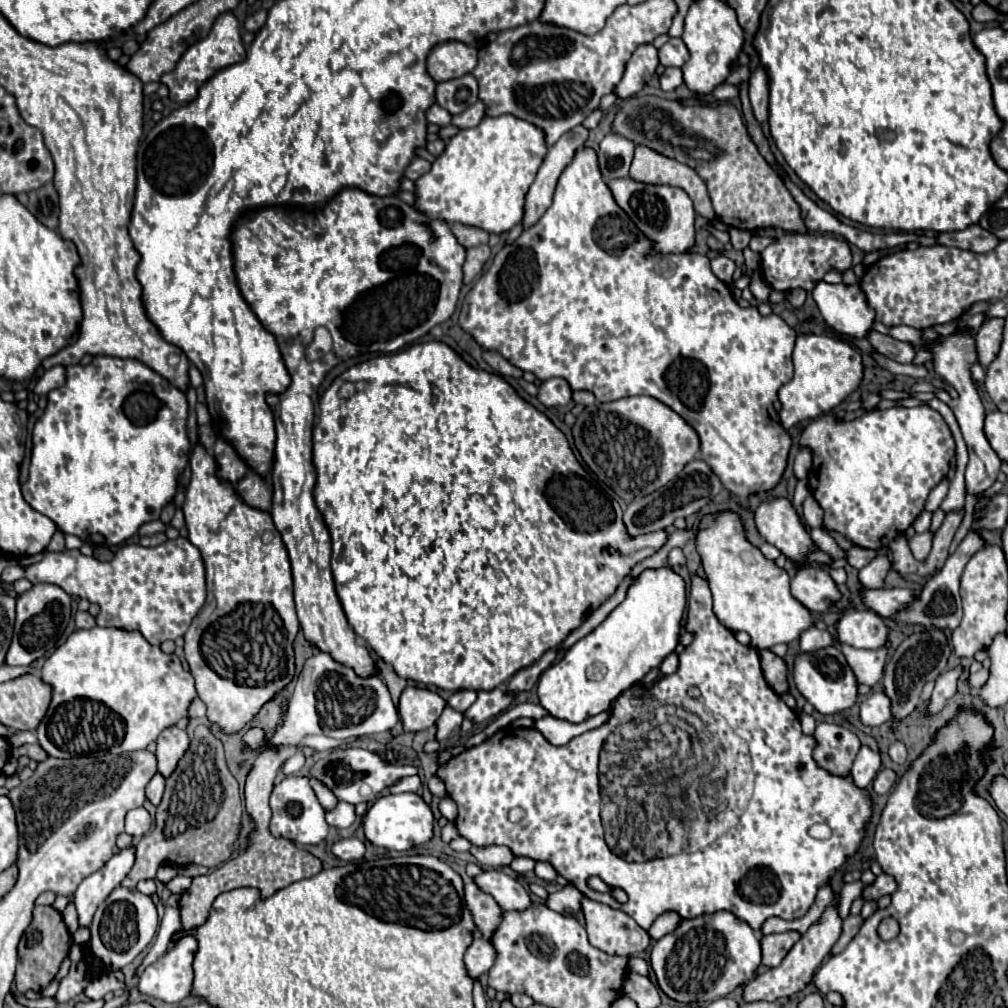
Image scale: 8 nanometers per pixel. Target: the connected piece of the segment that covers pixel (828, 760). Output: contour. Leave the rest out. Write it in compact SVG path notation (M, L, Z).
M820 723L814 737L818 741L814 749L816 763L834 775L848 775L860 749L860 739L850 729L830 723Z

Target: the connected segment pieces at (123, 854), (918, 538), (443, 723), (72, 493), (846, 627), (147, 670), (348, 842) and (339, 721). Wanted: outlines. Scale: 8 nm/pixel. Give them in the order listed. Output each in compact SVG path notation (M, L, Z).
M134 847L120 849L114 853L104 867L88 875L76 889L74 893L74 905L78 911L80 925L90 925L92 915L96 907L122 883L122 879L128 875L128 871L134 865Z
M926 531L922 535L914 535L908 545L910 545L910 551L912 555L918 559L918 561L926 561L926 557L930 555L930 549L932 549L932 531Z
M446 707L444 713L440 715L438 723L436 723L436 727L438 727L436 739L438 739L438 741L444 741L444 739L448 739L450 735L458 733L462 721L464 721L464 713L460 713L460 711L452 709L452 707Z
M98 355L88 365L70 365L66 367L66 383L50 391L46 411L34 425L30 479L22 485L22 495L32 509L52 519L62 533L76 535L86 545L92 545L90 537L98 533L104 535L106 547L120 545L140 525L158 519L162 507L176 495L178 477L190 451L186 419L186 395L142 361Z
M856 609L844 613L838 621L838 639L860 649L880 649L888 639L888 627L878 613Z
M92 627L74 631L44 663L40 679L52 687L52 703L40 721L38 743L50 757L102 757L106 753L126 753L146 749L156 737L186 717L190 701L196 697L194 677L182 667L176 655L166 655L160 647L150 645L138 631Z
M356 837L340 839L332 845L332 853L342 861L356 861L364 857L364 843Z
M316 653L306 661L302 673L298 675L294 697L290 699L290 707L282 719L282 725L274 731L270 739L264 741L264 745L258 751L282 749L288 745L298 747L306 735L348 739L348 737L370 737L383 733L376 740L387 744L393 739L389 731L398 721L400 721L398 711L380 675L360 679L352 669L332 661L328 653Z

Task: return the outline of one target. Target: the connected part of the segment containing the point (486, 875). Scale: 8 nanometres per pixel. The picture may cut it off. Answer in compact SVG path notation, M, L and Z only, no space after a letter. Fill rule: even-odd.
M488 869L474 881L482 891L490 893L504 911L526 911L532 905L528 891L514 877L498 869Z

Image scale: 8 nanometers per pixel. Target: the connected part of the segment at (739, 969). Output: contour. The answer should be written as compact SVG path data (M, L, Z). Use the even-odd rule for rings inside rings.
M730 911L700 915L680 921L680 925L658 939L650 957L660 989L680 1003L706 1003L726 997L738 985L750 981L760 965L760 939L752 927Z

